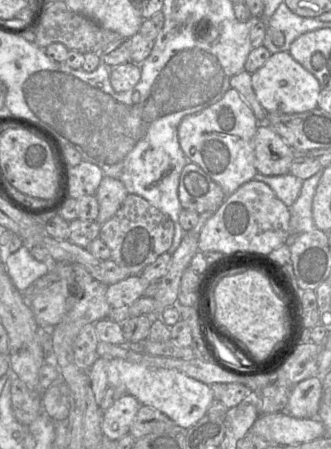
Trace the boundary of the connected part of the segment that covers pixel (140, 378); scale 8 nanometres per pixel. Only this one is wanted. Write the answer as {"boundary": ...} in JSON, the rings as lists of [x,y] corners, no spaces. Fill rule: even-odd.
{"boundary":[[[113,358],[108,363],[108,386],[125,387],[126,394],[135,397],[141,405],[152,407],[170,418],[177,426],[188,429],[197,423],[207,414],[214,395],[210,385],[200,382],[194,378],[175,369],[150,368],[145,365],[126,361],[119,358]]]}

